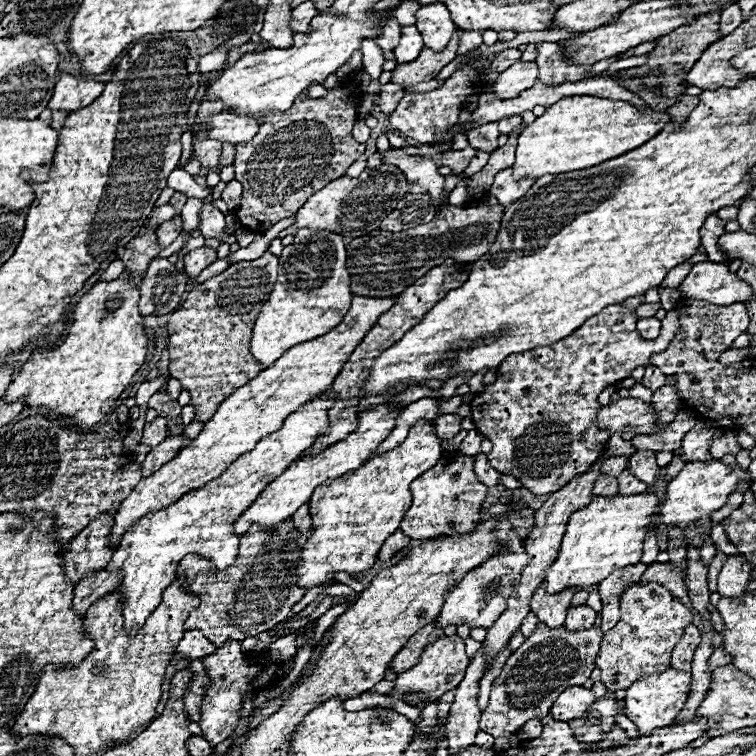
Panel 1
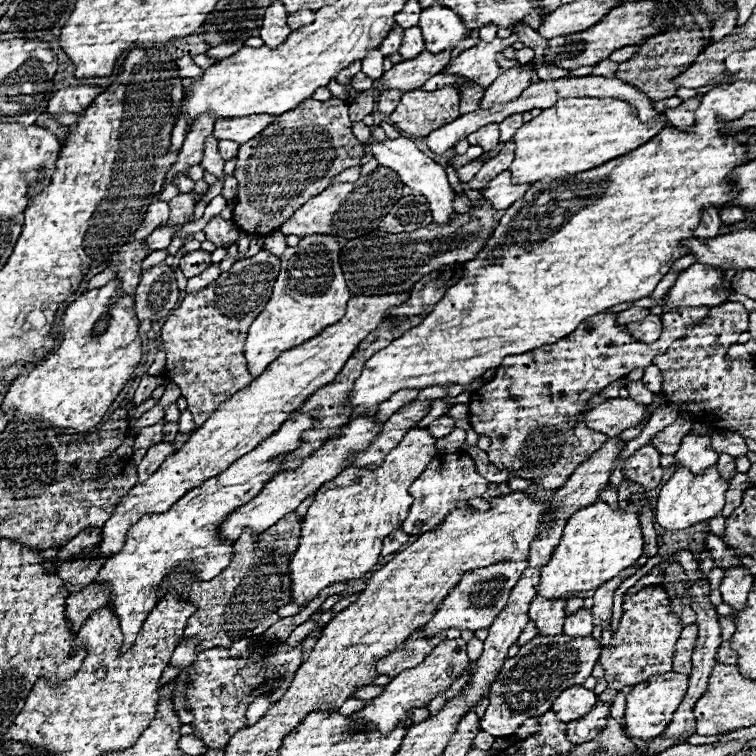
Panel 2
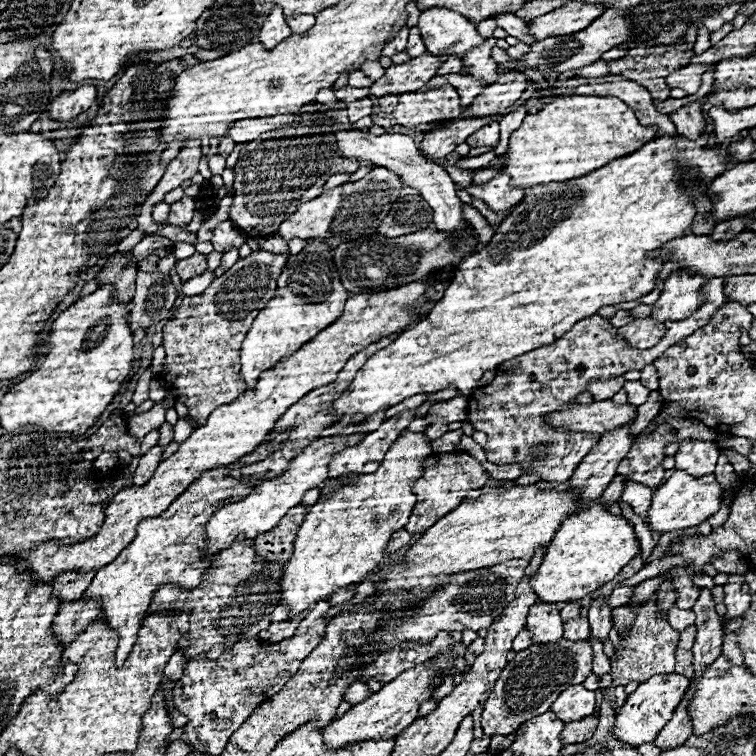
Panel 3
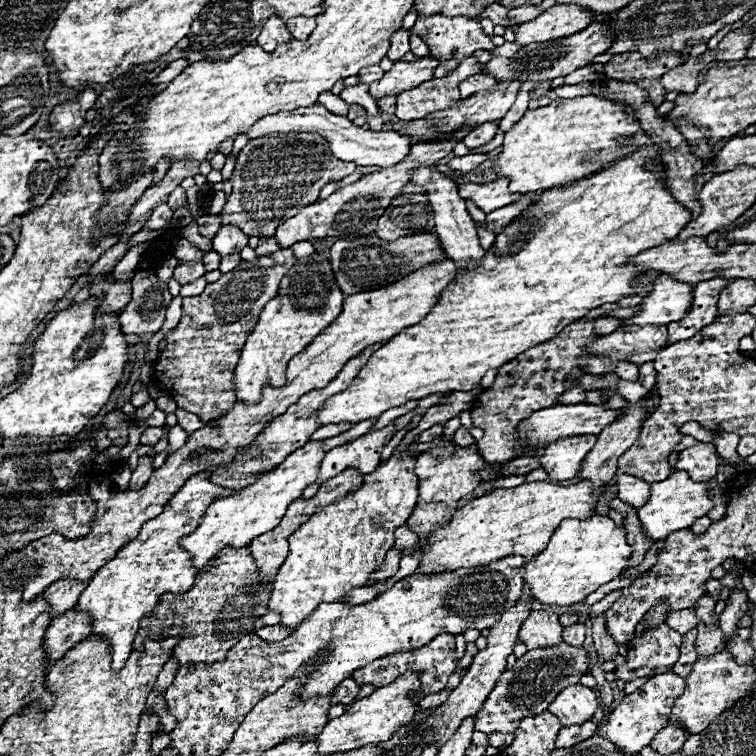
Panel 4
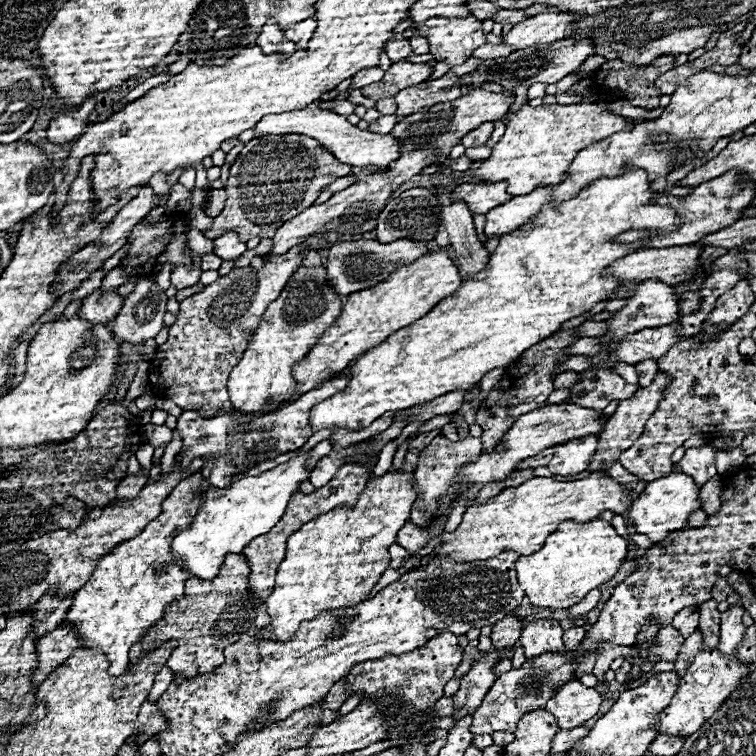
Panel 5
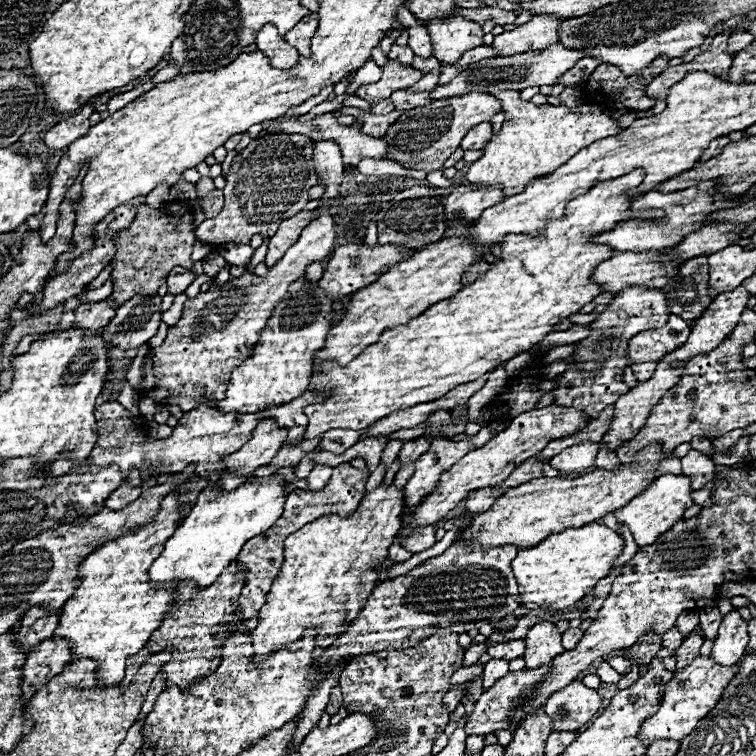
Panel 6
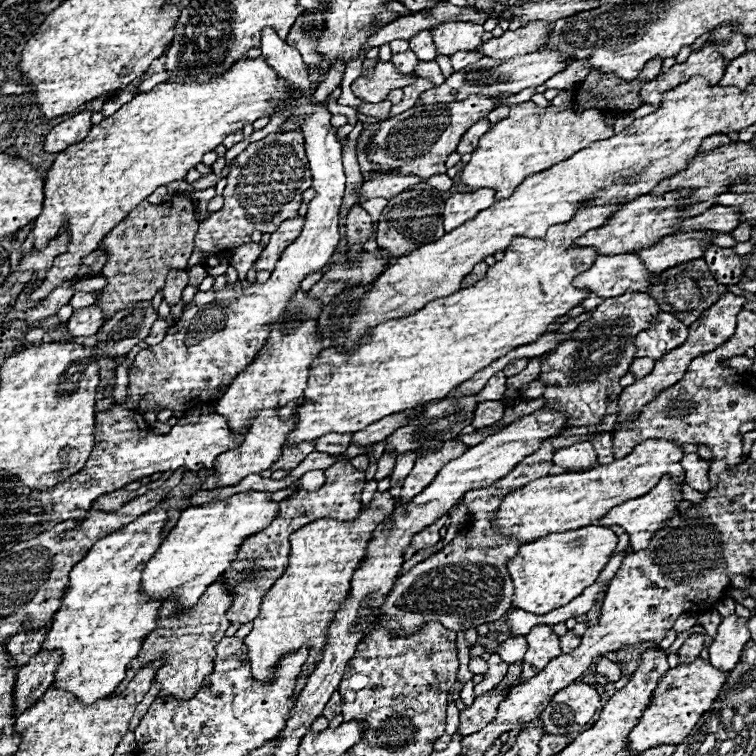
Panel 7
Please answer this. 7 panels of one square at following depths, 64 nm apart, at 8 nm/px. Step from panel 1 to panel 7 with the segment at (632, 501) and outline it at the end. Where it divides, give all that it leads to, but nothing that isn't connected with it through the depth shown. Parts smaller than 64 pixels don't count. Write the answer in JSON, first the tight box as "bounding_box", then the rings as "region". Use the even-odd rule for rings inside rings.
{"bounding_box":[508,524,618,614],"region":[[[596,524],[562,534],[548,534],[530,544],[522,544],[518,554],[508,562],[508,572],[514,580],[514,608],[532,614],[548,614],[550,610],[570,604],[596,582],[616,544],[618,536],[610,528]]]}

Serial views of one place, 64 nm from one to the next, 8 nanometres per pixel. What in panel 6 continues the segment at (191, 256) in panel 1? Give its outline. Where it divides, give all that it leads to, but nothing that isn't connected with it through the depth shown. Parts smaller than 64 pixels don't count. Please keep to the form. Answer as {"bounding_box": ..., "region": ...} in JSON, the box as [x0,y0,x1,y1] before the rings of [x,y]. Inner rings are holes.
{"bounding_box":[168,268,196,294],"region":[[[172,268],[168,274],[168,290],[172,294],[182,294],[194,280],[196,274],[190,268]]]}

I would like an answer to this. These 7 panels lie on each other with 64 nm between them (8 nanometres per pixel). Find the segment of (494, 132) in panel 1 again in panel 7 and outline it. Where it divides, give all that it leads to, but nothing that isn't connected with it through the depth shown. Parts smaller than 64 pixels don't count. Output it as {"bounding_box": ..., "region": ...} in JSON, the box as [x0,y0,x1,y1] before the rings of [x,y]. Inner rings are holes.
{"bounding_box":[456,118,492,154],"region":[[[484,118],[484,120],[478,120],[478,124],[474,124],[474,126],[462,136],[462,140],[460,140],[456,152],[460,152],[460,154],[474,152],[474,148],[478,148],[480,138],[490,130],[490,126],[492,126],[492,124],[490,124],[486,118]]]}

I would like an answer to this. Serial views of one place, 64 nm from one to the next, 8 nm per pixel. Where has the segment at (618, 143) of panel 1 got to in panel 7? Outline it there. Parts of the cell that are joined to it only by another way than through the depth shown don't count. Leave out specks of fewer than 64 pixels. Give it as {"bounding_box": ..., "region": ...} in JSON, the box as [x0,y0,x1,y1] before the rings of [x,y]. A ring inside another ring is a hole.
{"bounding_box":[462,102,614,200],"region":[[[534,102],[508,104],[508,108],[508,118],[494,124],[486,136],[482,136],[478,148],[472,152],[472,160],[462,168],[462,182],[466,186],[472,190],[494,188],[496,200],[512,196],[514,188],[518,188],[526,176],[544,172],[588,144],[614,136],[612,126],[606,124],[606,114],[598,108],[588,108],[582,114],[576,114],[572,108],[540,108]]]}

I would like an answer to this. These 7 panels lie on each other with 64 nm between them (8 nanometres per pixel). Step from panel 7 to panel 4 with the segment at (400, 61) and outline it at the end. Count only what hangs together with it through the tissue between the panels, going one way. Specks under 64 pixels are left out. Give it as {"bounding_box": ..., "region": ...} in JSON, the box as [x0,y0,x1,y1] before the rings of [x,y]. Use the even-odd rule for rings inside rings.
{"bounding_box":[388,30,410,60],"region":[[[398,30],[394,36],[392,36],[392,40],[390,40],[390,50],[388,50],[388,58],[390,60],[398,60],[400,56],[404,56],[406,52],[408,52],[408,34],[410,32],[406,32],[406,30]]]}

